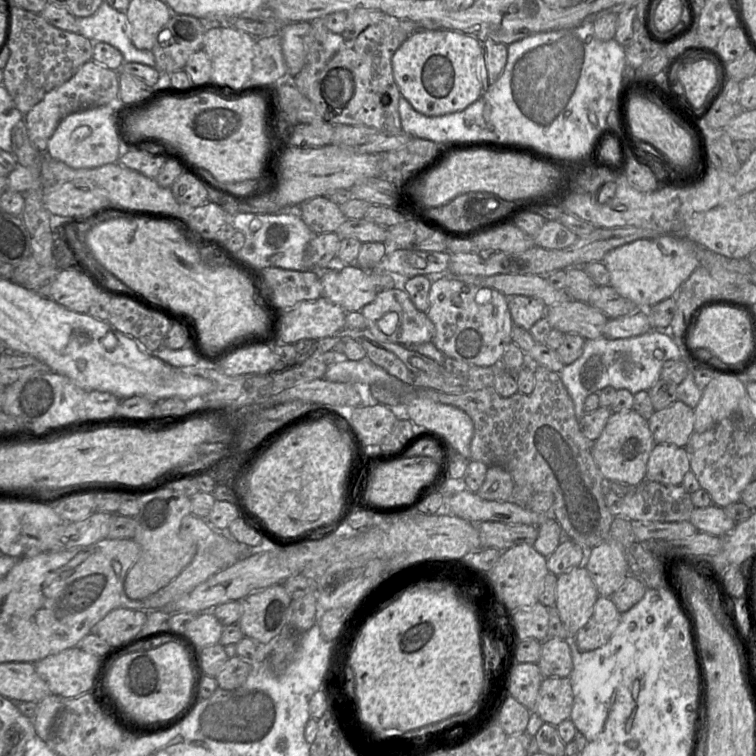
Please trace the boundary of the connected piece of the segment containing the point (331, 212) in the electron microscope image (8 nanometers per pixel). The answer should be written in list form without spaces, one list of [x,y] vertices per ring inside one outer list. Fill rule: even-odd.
[[[325,196],[302,203],[299,206],[299,216],[315,234],[336,232],[347,220],[340,206]]]

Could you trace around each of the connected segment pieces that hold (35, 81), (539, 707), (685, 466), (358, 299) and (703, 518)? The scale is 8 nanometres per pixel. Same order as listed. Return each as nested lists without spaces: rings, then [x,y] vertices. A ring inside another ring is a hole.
[[[14,6],[8,47],[10,58],[3,69],[3,85],[14,100],[17,109],[25,116],[49,91],[68,81],[83,64],[92,59],[94,42],[79,33],[56,28],[44,20],[40,14]]]
[[[543,678],[540,685],[534,712],[543,720],[557,727],[570,719],[574,696],[568,678]]]
[[[656,444],[647,463],[645,479],[664,485],[681,485],[685,474],[690,470],[685,447]]]
[[[356,264],[333,266],[319,273],[323,297],[345,312],[361,311],[377,296],[378,291],[370,273]]]
[[[713,503],[707,507],[694,508],[689,521],[699,531],[715,536],[724,536],[730,533],[736,525],[736,523],[726,515],[723,507],[719,507]]]

